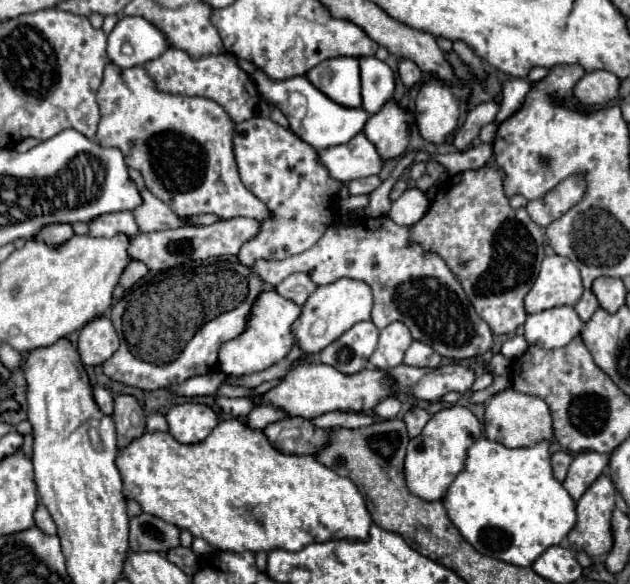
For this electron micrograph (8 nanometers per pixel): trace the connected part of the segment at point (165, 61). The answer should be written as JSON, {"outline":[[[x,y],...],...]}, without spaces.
{"outline":[[[170,47],[166,55],[154,59],[154,63],[144,65],[148,77],[154,81],[158,91],[172,93],[172,95],[198,95],[212,99],[218,103],[234,123],[242,123],[256,115],[260,93],[256,89],[254,79],[234,63],[234,55],[220,53],[220,55],[206,55],[200,59],[190,57],[186,51]]]}

